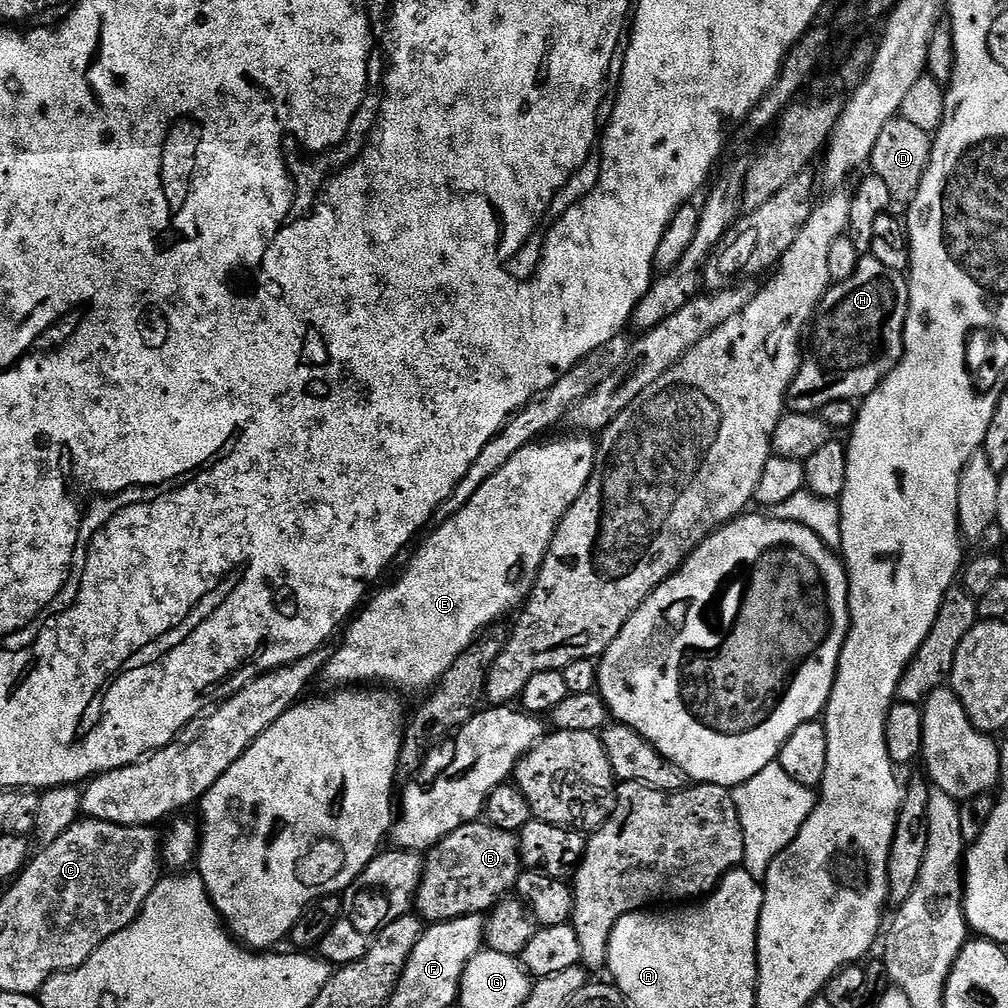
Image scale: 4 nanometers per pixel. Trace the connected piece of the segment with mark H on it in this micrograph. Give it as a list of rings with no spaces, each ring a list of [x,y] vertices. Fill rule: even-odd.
[[[870,254],[865,255],[858,270],[850,278],[833,283],[824,295],[823,311],[815,317],[810,328],[812,345],[809,348],[807,345],[803,353],[800,369],[788,391],[787,407],[793,412],[816,414],[826,406],[826,402],[859,401],[874,392],[904,356],[904,327],[909,306],[907,275],[898,270],[890,270],[890,266],[882,266],[882,262],[878,262]]]

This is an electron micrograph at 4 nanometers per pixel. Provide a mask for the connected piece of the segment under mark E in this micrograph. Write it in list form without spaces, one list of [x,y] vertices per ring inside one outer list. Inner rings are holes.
[[[571,435],[565,440],[549,439],[518,450],[462,510],[447,517],[445,524],[430,536],[425,535],[424,545],[405,566],[404,573],[389,588],[376,597],[373,595],[357,613],[358,620],[351,623],[352,630],[341,642],[340,649],[329,655],[323,679],[336,684],[332,686],[372,686],[377,680],[380,683],[377,685],[401,688],[396,689],[401,693],[427,693],[475,640],[499,625],[503,616],[523,609],[558,526],[588,485],[596,465],[597,445],[583,435]]]

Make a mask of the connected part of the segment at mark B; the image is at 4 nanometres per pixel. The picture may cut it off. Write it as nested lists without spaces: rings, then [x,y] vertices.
[[[477,822],[475,824],[467,824],[462,826],[458,830],[454,830],[446,838],[442,838],[440,843],[435,848],[431,849],[427,853],[426,861],[424,863],[424,877],[420,879],[420,889],[416,891],[416,899],[414,901],[415,911],[418,913],[421,920],[428,924],[441,924],[447,920],[453,920],[454,918],[462,918],[463,916],[479,916],[487,913],[489,910],[496,907],[501,900],[505,899],[515,889],[516,879],[520,877],[522,871],[522,865],[520,862],[520,841],[517,833],[507,832],[506,830],[498,830],[492,824],[487,822]]]

